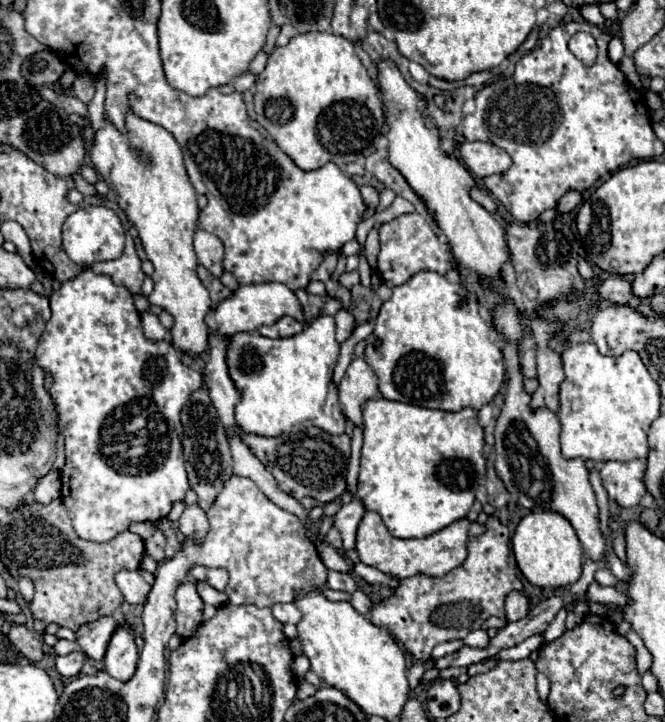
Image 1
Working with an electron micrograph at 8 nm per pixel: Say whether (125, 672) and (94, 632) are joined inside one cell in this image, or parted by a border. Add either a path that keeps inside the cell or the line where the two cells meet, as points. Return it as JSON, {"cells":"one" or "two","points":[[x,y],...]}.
{"cells":"two","points":[[103,661],[104,654],[106,653],[106,648],[108,647],[108,642],[111,640],[112,634],[118,627],[119,620]]}

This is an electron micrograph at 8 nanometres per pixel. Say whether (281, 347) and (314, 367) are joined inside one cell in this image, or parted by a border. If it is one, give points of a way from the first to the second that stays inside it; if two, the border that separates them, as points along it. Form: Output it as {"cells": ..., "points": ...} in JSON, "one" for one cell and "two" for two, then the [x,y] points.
{"cells":"one","points":[[296,362]]}

